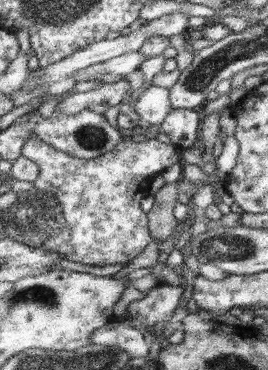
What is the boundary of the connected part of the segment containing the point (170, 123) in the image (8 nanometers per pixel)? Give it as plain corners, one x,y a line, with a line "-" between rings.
172,109
163,123
159,124
160,131
166,133
171,138
173,144
177,144
181,149
193,147
197,141
201,117
194,109

